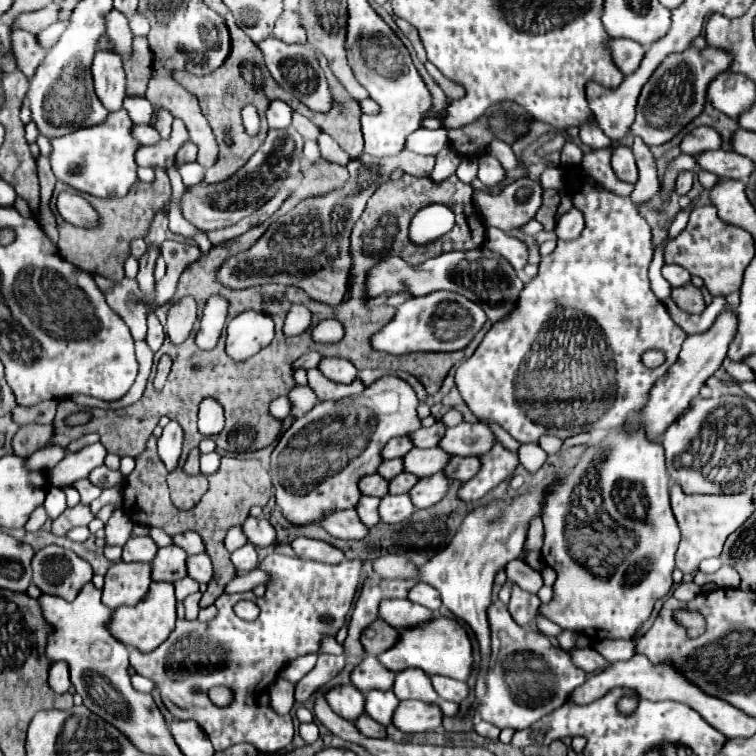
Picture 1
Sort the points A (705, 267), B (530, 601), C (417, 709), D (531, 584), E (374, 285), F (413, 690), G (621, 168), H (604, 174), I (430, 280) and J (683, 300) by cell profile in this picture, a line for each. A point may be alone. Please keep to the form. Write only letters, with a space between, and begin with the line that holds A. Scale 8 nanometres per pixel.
A
B
C
D
E I
F
G
H
J

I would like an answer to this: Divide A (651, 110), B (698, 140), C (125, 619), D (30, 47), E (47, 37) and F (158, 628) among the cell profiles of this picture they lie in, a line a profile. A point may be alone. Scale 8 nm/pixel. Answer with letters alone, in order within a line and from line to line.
A
B
C F
D
E

